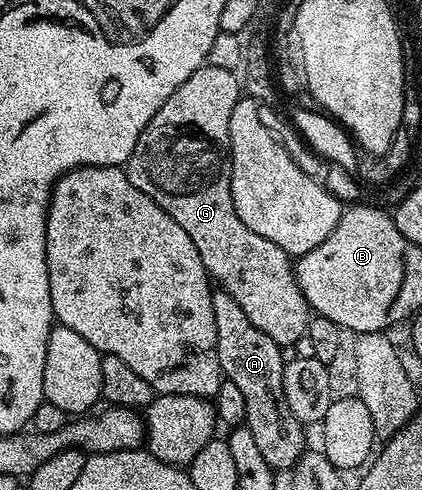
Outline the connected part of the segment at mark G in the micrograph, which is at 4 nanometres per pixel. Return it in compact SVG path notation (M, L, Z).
M208 64L200 66L194 74L187 76L187 80L183 80L183 84L179 84L179 88L175 88L175 92L171 92L167 104L163 104L163 108L159 108L159 112L155 112L155 116L151 116L147 128L143 128L143 132L139 136L139 144L135 144L135 152L131 152L123 169L129 175L131 184L135 184L135 188L139 188L139 192L151 196L151 200L155 200L155 204L159 204L159 208L163 208L163 212L167 212L167 216L171 216L171 220L175 220L175 224L179 224L179 228L183 228L183 232L187 232L187 236L191 236L191 240L195 240L195 248L199 248L199 252L205 256L205 267L210 279L228 290L232 298L239 300L239 308L243 308L243 312L247 312L247 320L251 320L251 324L255 324L255 328L259 328L259 332L267 332L267 336L271 336L271 340L275 340L278 346L288 348L288 346L295 345L300 338L302 341L306 337L311 311L297 283L295 262L291 255L283 252L283 248L279 248L279 244L271 244L271 240L259 236L259 232L251 232L251 228L247 228L247 224L243 224L243 220L239 220L239 212L235 212L235 200L231 196L229 129L231 128L231 112L242 96L243 86L234 71L227 68L215 68Z

